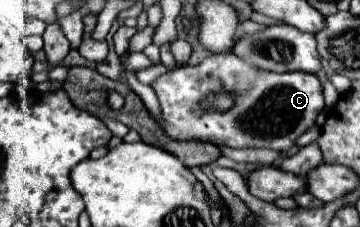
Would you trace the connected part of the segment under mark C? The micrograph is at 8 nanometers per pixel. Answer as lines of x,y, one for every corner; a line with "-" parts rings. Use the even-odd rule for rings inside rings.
216,54
208,56
202,64
198,66
184,66
176,68
174,72
162,74
154,84
152,84
160,108
164,114
164,122
160,126
166,130
170,138
176,140
206,140
210,144
224,144
230,148
272,148
276,152
286,152
290,150
298,136
302,136
308,128
314,126
316,116
324,110
324,94
322,94
322,82
314,74
295,71
286,73
266,72
252,68
244,60
236,58
234,54
-
228,88
236,92
236,106
228,112
204,112
200,110
198,102
204,98
204,94
210,94
212,90

